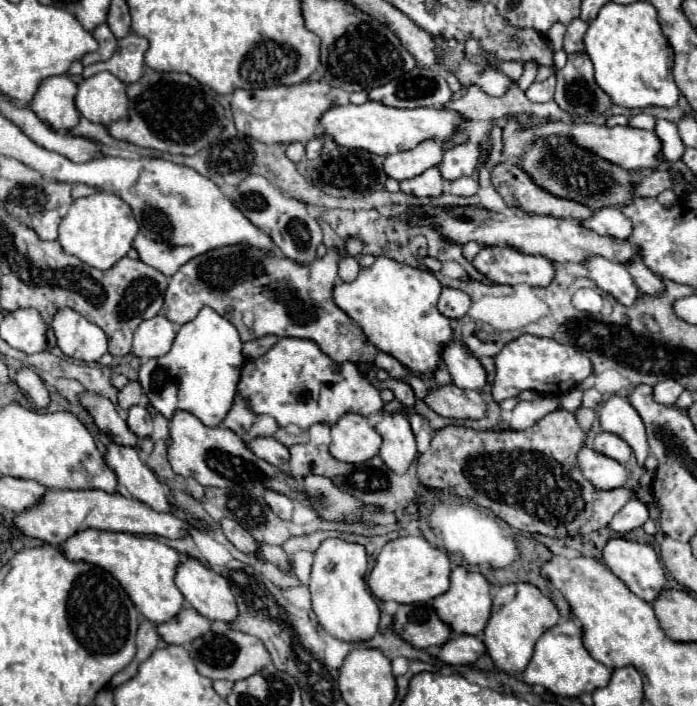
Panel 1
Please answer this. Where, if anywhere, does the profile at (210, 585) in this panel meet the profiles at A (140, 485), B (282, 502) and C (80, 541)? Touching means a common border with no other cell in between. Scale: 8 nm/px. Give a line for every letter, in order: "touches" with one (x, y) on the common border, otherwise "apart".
A: apart
B: apart
C: touches (176, 584)

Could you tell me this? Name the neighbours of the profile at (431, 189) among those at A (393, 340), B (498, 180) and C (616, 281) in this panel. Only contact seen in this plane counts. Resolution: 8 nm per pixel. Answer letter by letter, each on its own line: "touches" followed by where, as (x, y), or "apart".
A: apart
B: apart
C: apart

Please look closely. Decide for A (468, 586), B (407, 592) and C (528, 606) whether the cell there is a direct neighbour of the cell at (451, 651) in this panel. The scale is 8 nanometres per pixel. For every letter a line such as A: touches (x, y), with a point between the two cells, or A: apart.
A: touches (466, 634)
B: apart
C: touches (484, 644)

